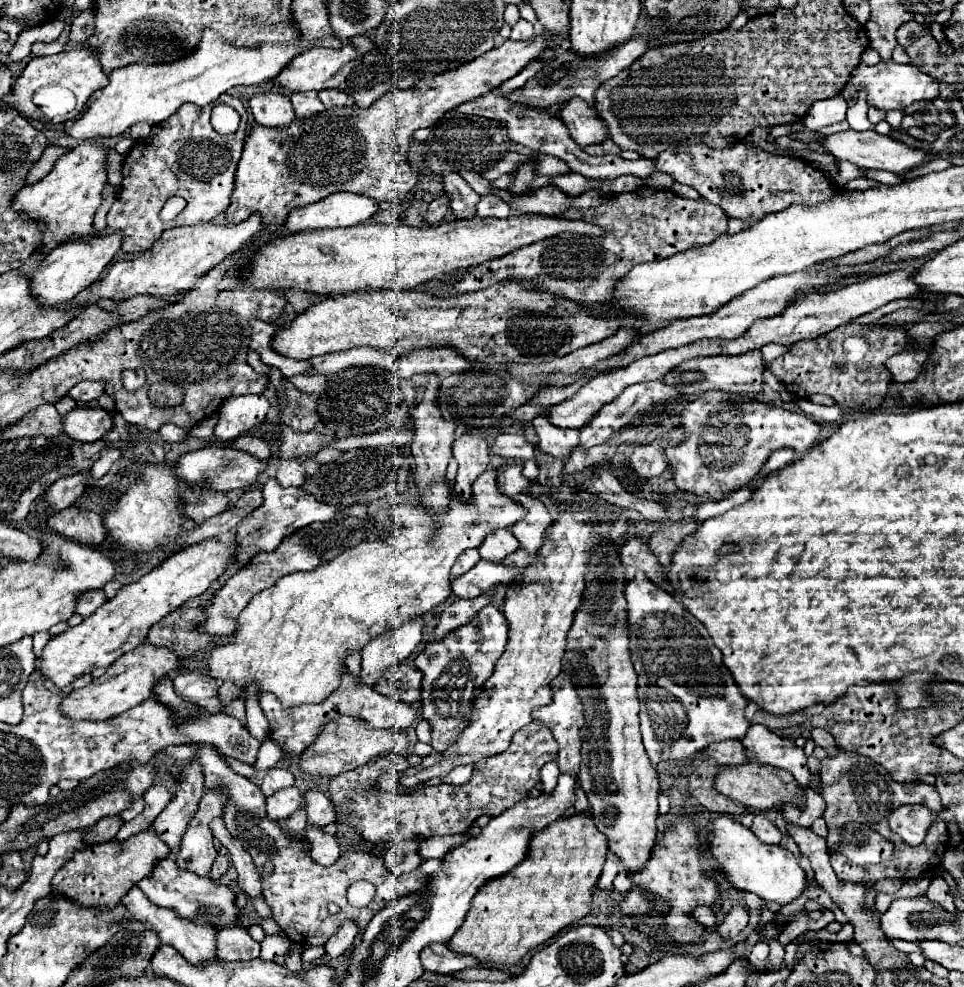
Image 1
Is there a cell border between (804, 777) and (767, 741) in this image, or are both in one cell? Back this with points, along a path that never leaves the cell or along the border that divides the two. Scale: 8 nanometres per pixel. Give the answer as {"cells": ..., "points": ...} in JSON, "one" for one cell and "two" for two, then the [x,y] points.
{"cells":"one","points":[[795,769],[777,762]]}

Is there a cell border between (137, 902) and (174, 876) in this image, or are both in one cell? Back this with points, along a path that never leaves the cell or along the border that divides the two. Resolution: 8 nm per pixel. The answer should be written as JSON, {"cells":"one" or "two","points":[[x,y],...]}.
{"cells":"two","points":[[137,886],[150,901],[153,901],[161,908],[171,909],[178,917],[191,921],[196,925],[205,928],[216,928],[218,930]]}

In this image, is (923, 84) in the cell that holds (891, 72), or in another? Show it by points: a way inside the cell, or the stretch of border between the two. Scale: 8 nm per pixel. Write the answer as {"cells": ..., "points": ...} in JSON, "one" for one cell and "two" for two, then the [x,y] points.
{"cells":"one","points":[[905,85]]}

